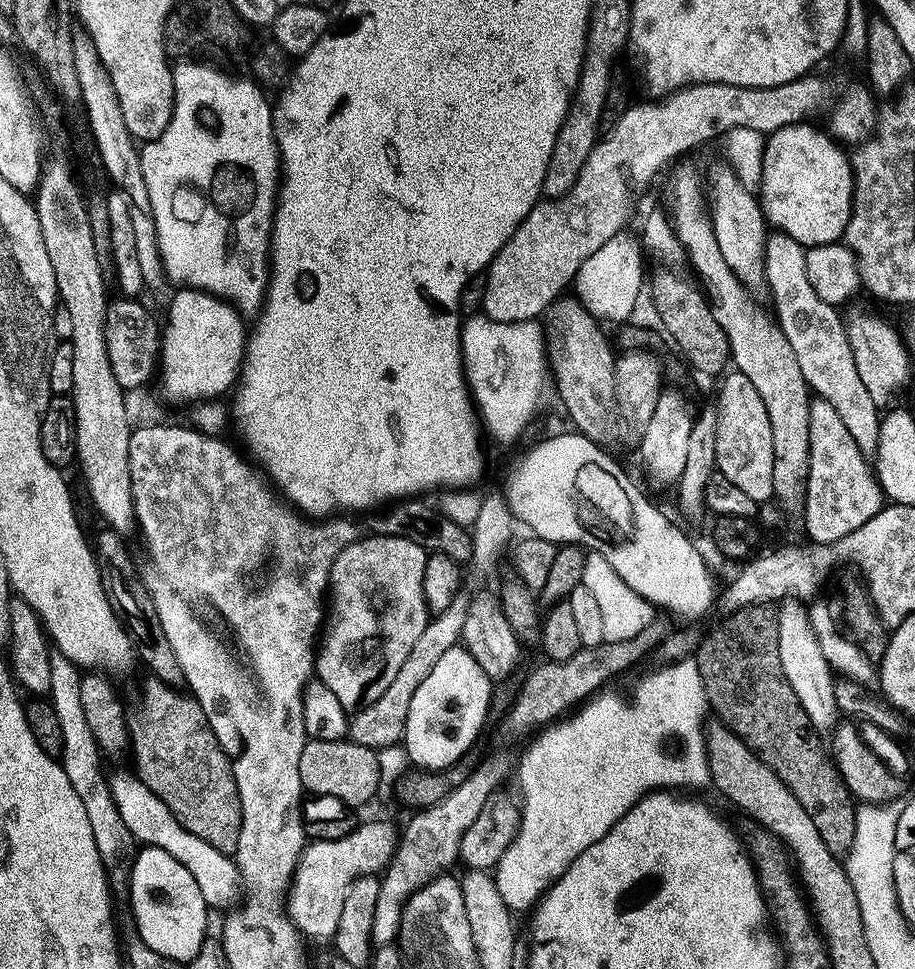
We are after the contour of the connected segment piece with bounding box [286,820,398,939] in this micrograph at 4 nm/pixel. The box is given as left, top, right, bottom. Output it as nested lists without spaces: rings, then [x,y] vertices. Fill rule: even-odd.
[[[380,820],[357,823],[349,836],[307,843],[296,865],[286,898],[286,911],[301,935],[333,937],[343,919],[345,894],[359,876],[377,875],[388,867],[396,851],[398,832]]]

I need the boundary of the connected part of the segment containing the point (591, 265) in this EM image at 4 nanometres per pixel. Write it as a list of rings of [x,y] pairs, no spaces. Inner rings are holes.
[[[625,230],[614,234],[610,242],[605,242],[598,250],[594,250],[594,254],[590,254],[590,258],[586,258],[586,262],[582,262],[576,275],[574,295],[598,321],[630,319],[636,308],[636,299],[640,296],[640,287],[645,287],[644,256],[640,253],[642,244],[630,232]]]

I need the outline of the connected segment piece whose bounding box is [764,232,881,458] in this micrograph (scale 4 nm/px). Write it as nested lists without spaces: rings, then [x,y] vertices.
[[[774,232],[765,239],[764,279],[767,291],[772,294],[774,318],[794,349],[809,389],[834,406],[860,452],[870,458],[877,448],[880,409],[858,375],[856,359],[843,317],[838,314],[839,309],[823,302],[806,278],[805,251],[803,245],[784,233]]]

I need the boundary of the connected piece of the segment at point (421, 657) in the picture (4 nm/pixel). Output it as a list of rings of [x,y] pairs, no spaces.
[[[458,594],[445,612],[437,612],[429,619],[426,630],[422,630],[418,642],[414,642],[414,650],[410,650],[406,662],[402,662],[402,670],[394,674],[394,682],[390,682],[386,694],[382,694],[382,698],[378,698],[372,704],[355,711],[349,719],[350,740],[377,750],[401,741],[406,714],[410,712],[410,701],[414,698],[414,690],[418,690],[418,686],[422,686],[422,682],[426,679],[426,674],[434,670],[434,662],[438,662],[438,658],[446,654],[446,650],[457,647],[463,634],[463,623],[466,622],[469,603],[469,597]]]

